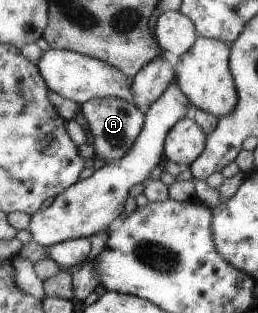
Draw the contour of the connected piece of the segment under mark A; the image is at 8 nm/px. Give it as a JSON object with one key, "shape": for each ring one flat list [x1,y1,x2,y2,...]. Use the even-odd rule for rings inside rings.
{"shape":[[92,97,79,105,88,130,92,135,93,156,102,160,104,165,118,163,132,148,139,132,143,130,145,113,135,104,114,97]]}

